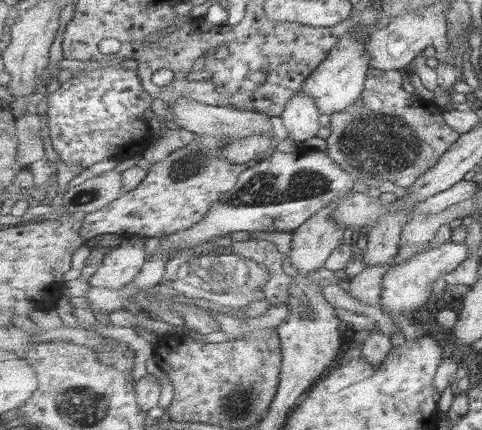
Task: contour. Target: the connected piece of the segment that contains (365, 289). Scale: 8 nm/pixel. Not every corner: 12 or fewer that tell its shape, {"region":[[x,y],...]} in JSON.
{"region":[[392,263],[370,265],[350,280],[352,297],[381,302],[382,278]]}

